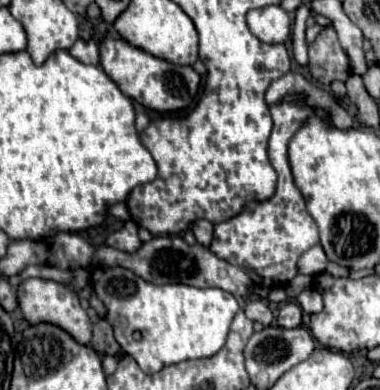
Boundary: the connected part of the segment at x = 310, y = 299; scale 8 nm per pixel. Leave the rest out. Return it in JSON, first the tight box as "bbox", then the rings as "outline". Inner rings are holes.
{"bbox":[297,289,323,313],"outline":[[[305,289],[299,297],[297,297],[297,303],[303,307],[305,313],[319,313],[323,309],[323,301],[321,301],[321,295],[317,291],[311,291],[311,289]]]}

